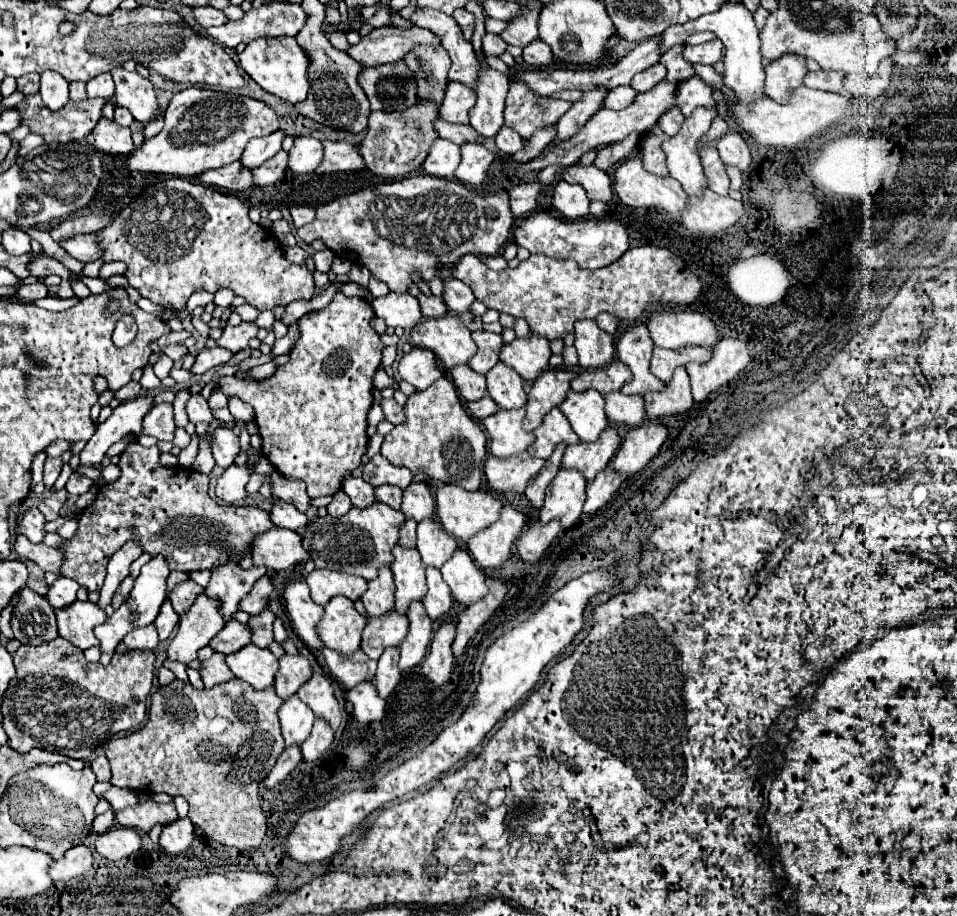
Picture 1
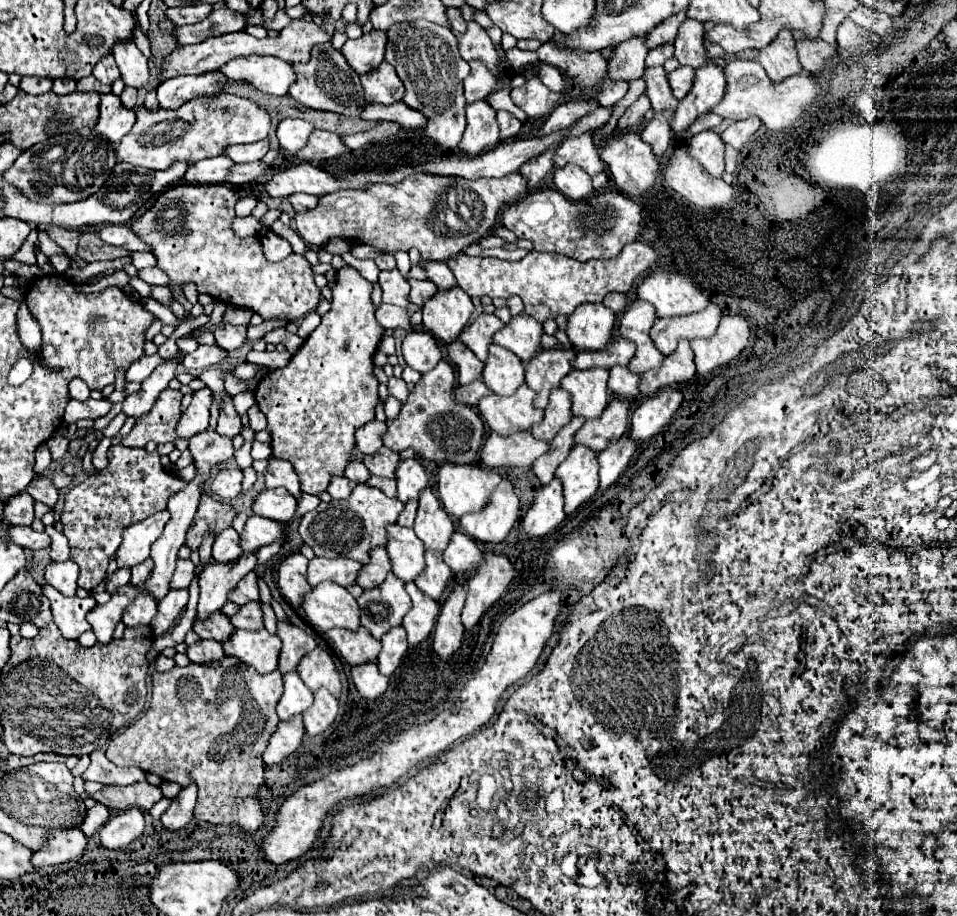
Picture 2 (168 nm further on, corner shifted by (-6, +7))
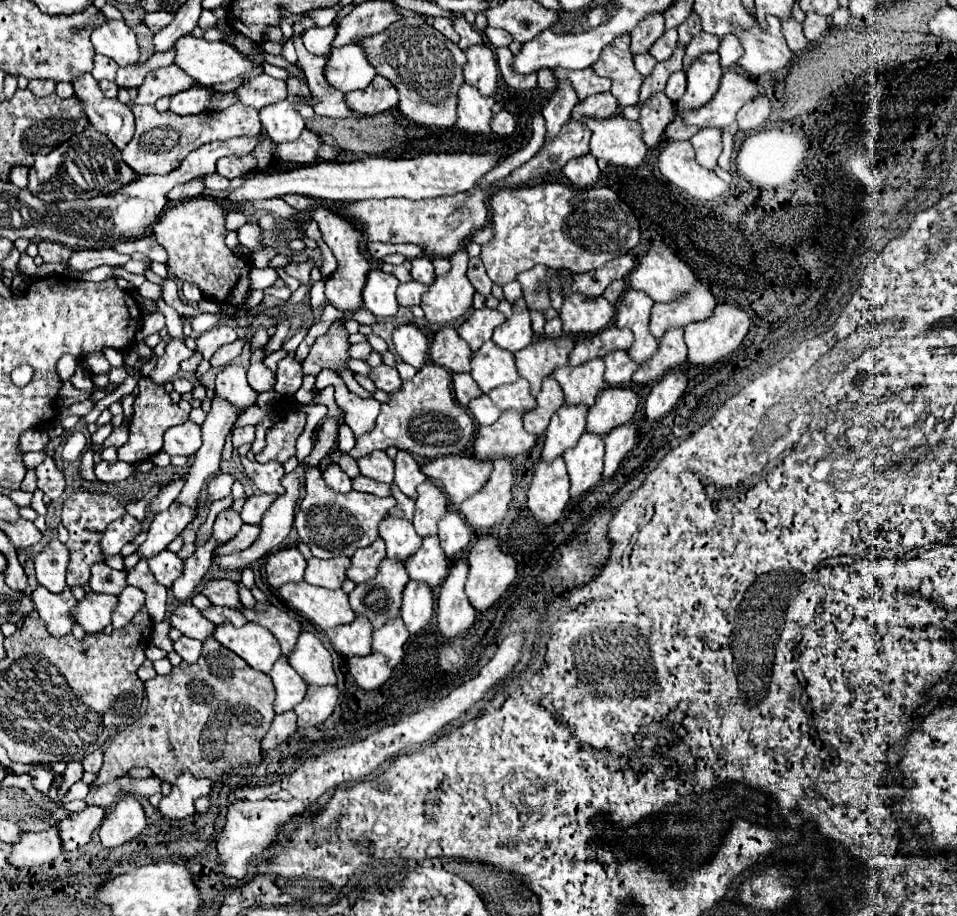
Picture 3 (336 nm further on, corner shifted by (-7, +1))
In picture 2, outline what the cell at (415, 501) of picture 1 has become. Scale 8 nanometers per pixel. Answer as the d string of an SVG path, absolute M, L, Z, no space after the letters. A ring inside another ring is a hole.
M408 458L408 460L400 460L398 464L396 482L398 482L398 498L402 502L408 502L410 498L418 498L420 490L426 488L428 476L418 460Z

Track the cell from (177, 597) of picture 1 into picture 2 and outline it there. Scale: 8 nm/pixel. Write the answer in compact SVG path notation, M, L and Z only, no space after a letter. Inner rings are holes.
M178 558L176 570L174 570L172 580L170 580L170 588L188 588L192 576L194 576L194 564L190 560Z

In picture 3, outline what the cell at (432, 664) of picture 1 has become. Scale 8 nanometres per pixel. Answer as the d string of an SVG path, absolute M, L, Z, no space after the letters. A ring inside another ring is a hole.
M465 558L451 564L449 574L439 590L437 600L437 618L439 618L439 632L445 638L455 638L463 634L475 620L475 610L471 608L463 586L467 580L467 562Z

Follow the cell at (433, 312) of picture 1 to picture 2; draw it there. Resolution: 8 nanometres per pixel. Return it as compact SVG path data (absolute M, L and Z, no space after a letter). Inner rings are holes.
M408 280L410 282L410 302L416 306L424 306L424 302L434 296L434 292L438 292L438 286L434 286L434 282L430 280Z

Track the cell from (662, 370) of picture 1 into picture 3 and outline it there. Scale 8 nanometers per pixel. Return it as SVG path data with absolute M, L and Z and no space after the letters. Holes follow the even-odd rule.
M697 284L695 292L687 294L687 300L677 300L675 304L655 304L651 312L651 334L661 340L671 328L685 328L693 322L711 318L717 302L709 288Z

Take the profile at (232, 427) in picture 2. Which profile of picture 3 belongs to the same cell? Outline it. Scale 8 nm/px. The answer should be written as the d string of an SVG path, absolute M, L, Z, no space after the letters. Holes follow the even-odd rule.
M225 366L217 374L217 382L215 382L215 398L227 400L239 412L243 412L245 408L257 402L257 392L249 386L245 374L247 372L243 366Z

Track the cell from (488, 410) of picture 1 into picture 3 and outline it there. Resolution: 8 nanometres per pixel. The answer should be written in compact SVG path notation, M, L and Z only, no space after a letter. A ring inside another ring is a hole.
M453 374L453 390L455 390L455 398L461 406L467 406L473 398L483 394L483 392L479 392L479 386L475 384L475 380L469 374Z

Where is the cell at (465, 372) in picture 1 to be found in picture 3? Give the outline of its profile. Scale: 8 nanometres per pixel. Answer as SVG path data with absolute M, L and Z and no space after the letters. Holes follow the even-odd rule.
M443 328L435 334L429 356L435 364L451 372L471 372L473 352L467 348L465 340L459 338L455 328Z

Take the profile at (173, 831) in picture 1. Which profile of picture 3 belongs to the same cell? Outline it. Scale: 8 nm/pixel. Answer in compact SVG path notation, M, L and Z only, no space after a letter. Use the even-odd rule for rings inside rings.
M183 772L179 780L173 784L173 790L169 796L161 798L159 812L167 820L185 820L191 814L195 814L193 802L199 796L205 796L211 792L211 782L209 780L199 780L189 772Z

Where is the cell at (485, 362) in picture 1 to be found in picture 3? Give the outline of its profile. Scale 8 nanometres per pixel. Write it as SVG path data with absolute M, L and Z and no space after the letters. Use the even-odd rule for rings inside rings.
M485 306L483 310L475 310L475 312L471 314L471 318L465 320L465 322L457 328L457 332L459 332L459 336L469 344L469 348L471 348L473 352L477 352L477 350L483 346L483 342L487 342L487 340L491 338L493 330L495 330L497 326L501 326L503 322L505 322L505 316L503 316L499 310L489 310L489 308Z

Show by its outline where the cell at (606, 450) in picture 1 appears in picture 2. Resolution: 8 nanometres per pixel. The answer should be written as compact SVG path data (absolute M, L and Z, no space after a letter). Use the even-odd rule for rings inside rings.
M610 396L610 406L606 406L602 418L596 418L594 422L584 422L584 426L578 430L578 434L574 436L576 444L586 444L596 452L604 450L614 438L626 434L628 410L630 410L628 398Z

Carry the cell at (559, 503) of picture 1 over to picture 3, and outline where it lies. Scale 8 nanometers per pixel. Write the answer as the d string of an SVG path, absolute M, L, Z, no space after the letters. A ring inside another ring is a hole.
M585 432L575 448L563 454L571 478L571 500L597 486L603 470L603 438Z

